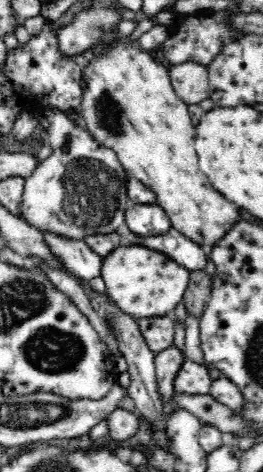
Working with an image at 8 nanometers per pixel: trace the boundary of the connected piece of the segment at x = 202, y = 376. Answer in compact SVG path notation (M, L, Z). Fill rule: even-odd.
M186 358L174 379L175 392L182 394L208 394L213 379L208 373L209 369Z

